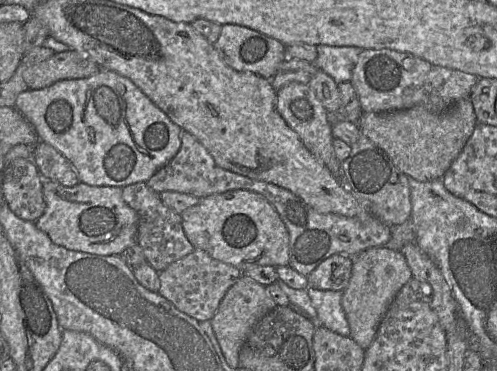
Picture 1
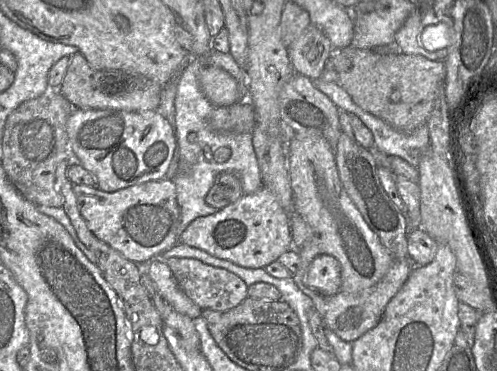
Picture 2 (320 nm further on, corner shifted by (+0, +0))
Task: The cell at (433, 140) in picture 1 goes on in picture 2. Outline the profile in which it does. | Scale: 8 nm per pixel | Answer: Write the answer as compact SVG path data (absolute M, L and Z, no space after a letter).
M348 45L332 48L328 59L338 74L337 83L359 107L403 132L412 132L427 122L446 77L444 61L431 61L421 55L358 49Z

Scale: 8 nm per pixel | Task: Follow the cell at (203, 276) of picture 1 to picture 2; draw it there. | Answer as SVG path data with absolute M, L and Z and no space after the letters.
M168 258L165 262L185 295L202 310L228 311L248 297L248 286L232 272L194 258Z

